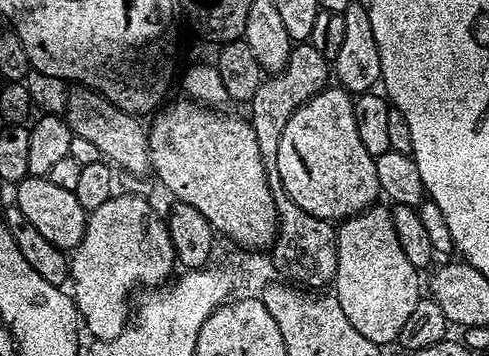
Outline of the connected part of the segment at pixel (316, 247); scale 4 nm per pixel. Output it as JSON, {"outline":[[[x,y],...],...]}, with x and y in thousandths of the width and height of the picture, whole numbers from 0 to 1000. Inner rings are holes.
{"outline":[[[609,121],[595,135],[585,185],[569,205],[546,213],[536,230],[532,256],[524,256],[524,267],[507,289],[509,303],[528,306],[532,337],[546,340],[552,348],[544,362],[544,374],[552,385],[542,385],[542,379],[530,382],[528,410],[532,413],[532,435],[540,458],[540,480],[544,494],[552,500],[552,531],[560,539],[560,567],[569,596],[569,654],[560,663],[556,691],[560,744],[587,792],[634,815],[656,817],[665,815],[681,792],[687,772],[687,750],[691,747],[691,660],[685,635],[677,624],[654,615],[646,604],[630,604],[630,593],[605,581],[605,570],[597,570],[593,551],[581,539],[569,500],[569,483],[564,480],[564,413],[569,410],[566,385],[581,368],[581,346],[589,346],[589,334],[597,334],[601,315],[630,278],[644,272],[656,250],[669,247],[673,228],[667,225],[677,225],[677,216],[679,183],[671,163],[654,154],[654,143],[646,143],[646,132],[638,132],[630,121]]]}

